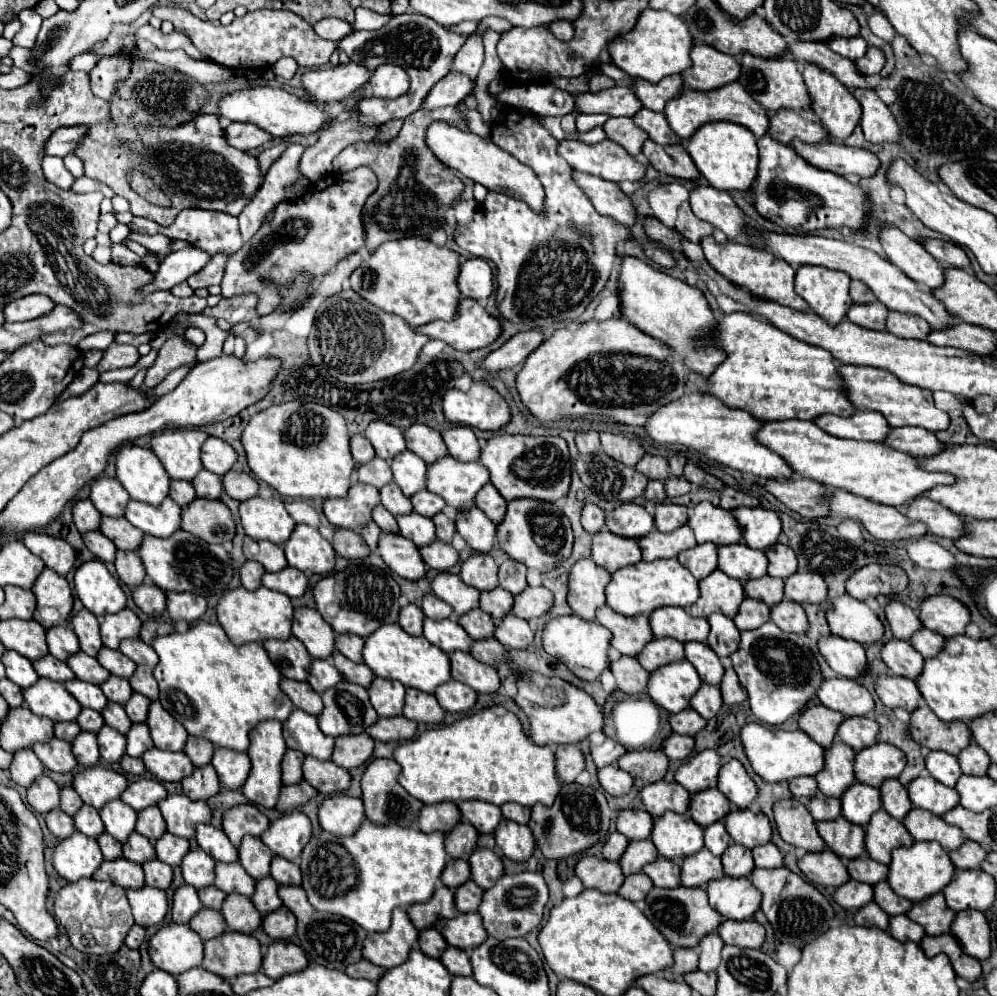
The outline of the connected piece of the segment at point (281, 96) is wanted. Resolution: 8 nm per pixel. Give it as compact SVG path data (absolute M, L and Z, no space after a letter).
M249 86L243 90L235 90L231 94L225 94L221 96L217 110L219 110L219 116L227 120L251 122L263 128L265 132L269 132L271 136L279 136L279 138L285 138L289 134L309 134L329 122L327 114L317 104L271 86Z

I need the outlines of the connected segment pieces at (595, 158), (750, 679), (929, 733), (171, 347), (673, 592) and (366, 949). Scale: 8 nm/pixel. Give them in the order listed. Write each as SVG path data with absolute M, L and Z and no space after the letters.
M561 140L557 154L565 158L573 170L611 182L637 182L645 174L645 166L639 164L613 140L601 140L597 144L585 144L581 140Z
M765 622L759 630L741 632L741 646L729 656L739 682L749 692L751 712L759 722L779 726L795 716L811 696L817 694L823 674L821 668L805 646L801 634L783 634L773 622Z
M921 706L921 710L911 714L909 732L917 744L927 746L929 750L943 750L953 756L971 744L971 730L965 722L943 722L935 718L927 706Z
M181 336L169 338L169 340L161 346L155 364L147 370L145 388L155 388L171 370L177 370L177 368L189 366L189 364L197 364L195 348L187 346L187 344L181 340Z
M677 558L673 560L655 560L655 562L637 562L633 566L627 566L623 570L617 570L605 588L607 594L607 606L611 606L615 612L623 616L637 616L645 614L649 616L653 610L663 606L679 606L689 608L699 600L699 582L693 578L693 574L679 564Z
M395 910L391 920L391 930L379 934L369 934L367 942L363 944L363 956L389 970L403 964L409 958L411 948L419 940L419 930L413 926L405 910Z

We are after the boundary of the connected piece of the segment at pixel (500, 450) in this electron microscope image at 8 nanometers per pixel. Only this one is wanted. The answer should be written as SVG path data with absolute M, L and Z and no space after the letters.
M493 436L481 450L481 462L491 472L491 484L507 502L533 498L553 504L565 498L571 488L573 462L567 442L561 436Z

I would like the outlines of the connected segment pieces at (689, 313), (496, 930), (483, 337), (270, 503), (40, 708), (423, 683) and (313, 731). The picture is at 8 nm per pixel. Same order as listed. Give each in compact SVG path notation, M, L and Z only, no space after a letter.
M621 256L619 298L621 316L627 322L649 336L661 338L665 344L677 350L685 358L685 364L697 374L711 374L711 370L715 370L715 366L725 358L721 350L707 342L707 336L715 328L715 318L699 288L653 268L637 256Z
M521 872L513 876L505 874L491 890L483 894L479 914L483 916L485 930L489 936L497 940L525 938L531 930L535 930L541 924L547 900L549 900L549 890L539 874L535 872Z
M461 298L453 320L437 320L415 328L435 340L443 340L455 350L471 352L495 342L501 332L499 322L485 312L485 308L471 298Z
M249 498L239 506L245 534L253 540L269 540L273 544L285 544L291 538L297 522L285 510L281 498Z
M39 678L39 682L27 688L23 696L33 714L49 718L53 722L73 722L81 712L79 702L67 694L67 688L47 678Z
M387 624L387 626L381 626L379 630L375 630L365 640L363 660L375 672L375 676L399 680L403 686L407 686L407 688L411 686L411 688L417 688L427 694L433 694L437 686L451 680L449 656L443 654L443 650L439 650L431 642L427 642L427 638L407 634L399 624Z
M293 710L291 718L283 722L283 738L287 748L301 750L305 756L313 756L317 760L331 760L335 740L327 738L319 726L317 718L305 714L303 710Z

